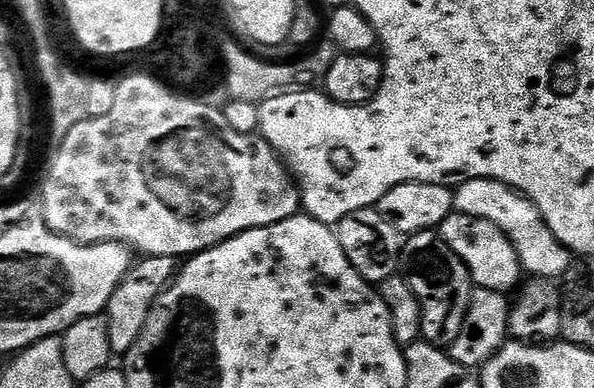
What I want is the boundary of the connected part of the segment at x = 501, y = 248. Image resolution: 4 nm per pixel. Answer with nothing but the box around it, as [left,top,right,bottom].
[440,211,524,294]

